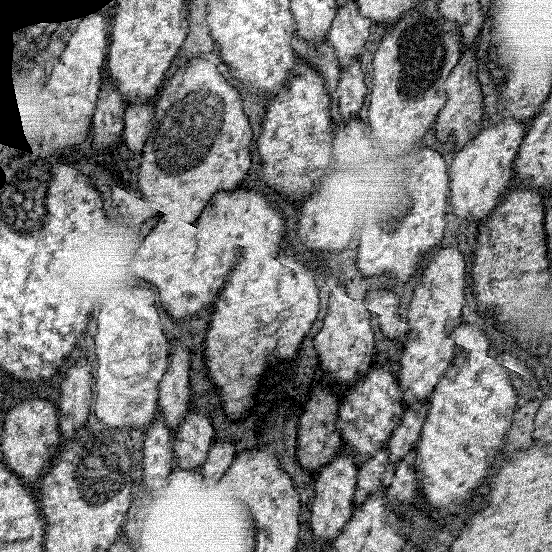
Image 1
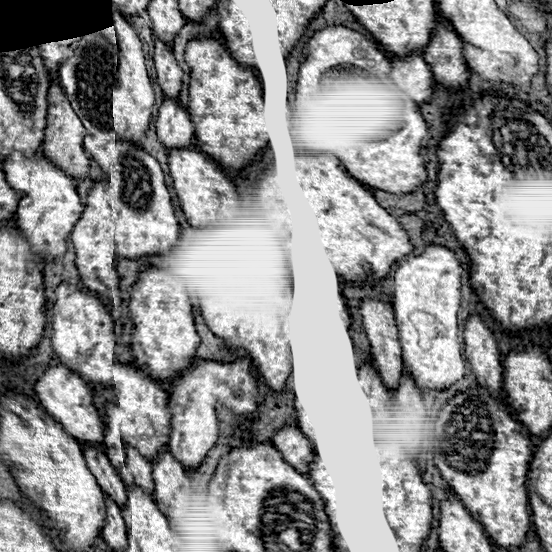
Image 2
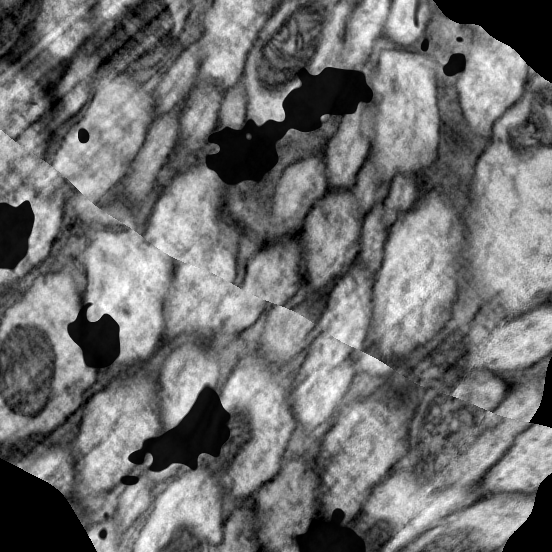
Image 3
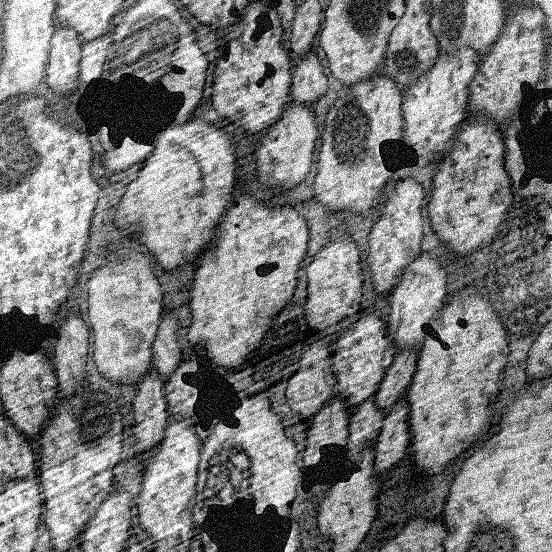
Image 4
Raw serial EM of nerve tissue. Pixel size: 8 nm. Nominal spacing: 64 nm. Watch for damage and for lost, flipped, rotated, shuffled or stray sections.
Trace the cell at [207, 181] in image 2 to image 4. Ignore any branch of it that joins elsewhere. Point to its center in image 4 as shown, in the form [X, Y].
[284, 153]

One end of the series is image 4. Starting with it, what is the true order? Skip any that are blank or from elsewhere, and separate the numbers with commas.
4, 1, 3, 2

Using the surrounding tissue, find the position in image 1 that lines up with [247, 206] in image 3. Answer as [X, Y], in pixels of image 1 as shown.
[284, 382]

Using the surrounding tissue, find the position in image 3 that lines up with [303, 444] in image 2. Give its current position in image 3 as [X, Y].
[221, 110]

